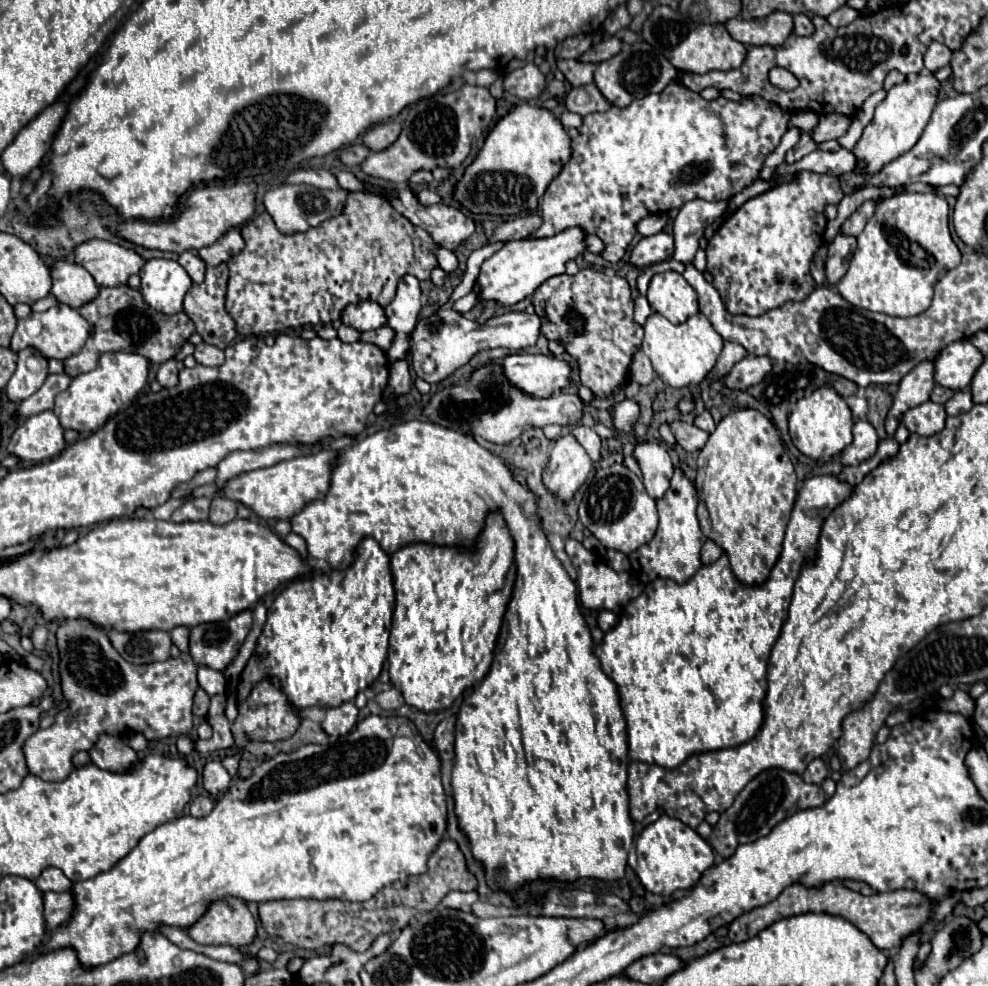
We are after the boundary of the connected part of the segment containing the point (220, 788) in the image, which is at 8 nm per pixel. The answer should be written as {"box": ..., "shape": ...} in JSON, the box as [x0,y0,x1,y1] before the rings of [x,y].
{"box":[202,761,230,797],"shape":[[[208,761],[202,769],[202,785],[210,797],[222,797],[230,787],[230,775],[218,761]]]}

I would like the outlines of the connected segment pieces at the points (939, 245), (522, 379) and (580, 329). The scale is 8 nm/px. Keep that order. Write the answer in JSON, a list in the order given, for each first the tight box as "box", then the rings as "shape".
[{"box":[836,193,960,317],"shape":[[[900,193],[880,201],[872,219],[868,219],[864,231],[858,235],[856,255],[850,261],[846,275],[836,283],[838,293],[852,305],[892,315],[892,317],[916,317],[930,307],[934,283],[946,271],[960,265],[960,251],[950,237],[948,229],[948,203],[936,193]]]},{"box":[502,355,572,397],"shape":[[[508,355],[502,359],[502,367],[510,383],[520,387],[524,393],[530,393],[536,397],[548,397],[556,389],[568,387],[572,379],[572,369],[568,367],[568,363],[562,363],[552,355]]]},{"box":[532,269,642,397],"shape":[[[580,269],[578,275],[556,275],[544,281],[532,295],[532,305],[536,315],[544,319],[544,327],[540,329],[548,341],[560,341],[570,357],[578,363],[580,383],[592,389],[596,397],[610,397],[616,389],[624,387],[630,381],[630,365],[632,357],[642,345],[642,327],[634,321],[634,299],[630,285],[620,275],[606,275],[598,269]]]}]

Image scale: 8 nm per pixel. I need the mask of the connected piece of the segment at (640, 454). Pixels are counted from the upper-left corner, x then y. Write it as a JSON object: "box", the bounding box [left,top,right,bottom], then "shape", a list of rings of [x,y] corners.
{"box":[632,441,674,499],"shape":[[[638,441],[632,455],[640,465],[642,483],[646,487],[646,493],[652,499],[662,497],[666,489],[670,487],[670,477],[674,473],[674,465],[670,461],[668,451],[658,443]]]}

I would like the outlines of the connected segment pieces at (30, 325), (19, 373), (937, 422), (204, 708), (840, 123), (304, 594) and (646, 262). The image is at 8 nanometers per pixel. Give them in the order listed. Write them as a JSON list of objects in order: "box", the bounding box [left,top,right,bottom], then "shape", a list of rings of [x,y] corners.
[{"box":[10,305,88,359],"shape":[[[54,305],[48,311],[42,313],[30,313],[30,317],[18,321],[18,327],[14,331],[12,343],[10,347],[14,351],[26,349],[26,347],[34,347],[38,349],[46,359],[68,359],[68,355],[76,355],[76,351],[80,351],[80,347],[84,347],[86,339],[88,339],[88,323],[86,319],[72,307],[68,305]]]},{"box":[6,351,48,403],"shape":[[[20,351],[18,353],[18,367],[16,367],[16,373],[12,375],[12,379],[8,381],[6,385],[6,397],[14,403],[20,403],[24,399],[28,399],[30,395],[34,395],[38,391],[38,379],[40,379],[40,385],[46,381],[48,377],[48,367],[42,367],[40,373],[32,373],[28,367],[26,367],[26,359],[28,355],[32,355],[34,351]]]},{"box":[902,401,946,435],"shape":[[[924,401],[924,403],[908,409],[902,415],[902,423],[906,425],[906,429],[910,433],[918,433],[918,435],[934,435],[934,433],[942,431],[944,421],[946,421],[944,405],[938,405],[932,401]]]},{"box":[192,689,210,717],"shape":[[[198,689],[196,695],[194,695],[194,709],[192,709],[194,715],[198,715],[198,717],[206,717],[206,715],[208,715],[208,707],[210,707],[210,701],[208,701],[206,691]]]},{"box":[814,113,852,143],"shape":[[[836,113],[822,115],[818,127],[814,129],[814,141],[822,143],[828,139],[838,139],[848,131],[850,123],[852,123],[850,115],[836,115]]]},{"box":[236,537,394,713],"shape":[[[368,537],[358,545],[356,561],[350,565],[350,569],[292,581],[274,599],[274,603],[268,607],[266,623],[256,641],[252,659],[248,659],[248,667],[244,667],[236,681],[236,703],[248,699],[250,691],[262,679],[268,679],[272,685],[276,685],[298,713],[308,707],[338,707],[344,701],[354,701],[356,693],[372,685],[382,671],[388,653],[392,613],[394,581],[390,573],[390,559],[380,545]]]},{"box":[628,231,674,269],"shape":[[[660,231],[656,235],[650,237],[642,237],[638,241],[638,245],[630,251],[628,257],[628,265],[636,267],[636,269],[646,269],[654,263],[662,263],[666,259],[670,259],[674,253],[674,239],[670,233]]]}]

